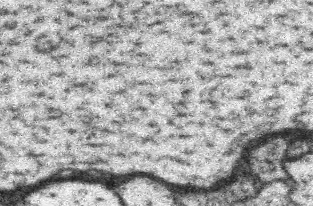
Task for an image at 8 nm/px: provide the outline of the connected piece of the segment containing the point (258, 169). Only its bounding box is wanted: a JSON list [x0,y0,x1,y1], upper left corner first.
[247,136,289,182]

